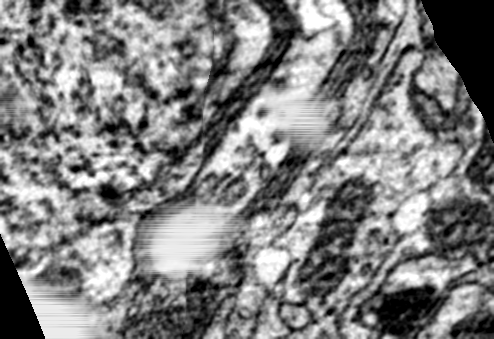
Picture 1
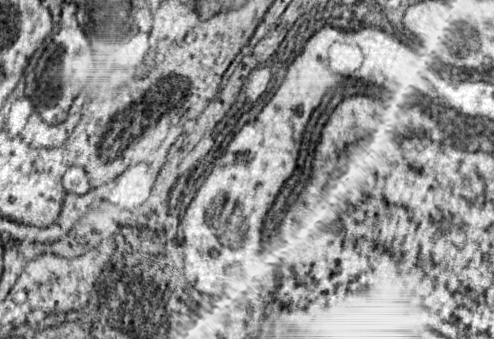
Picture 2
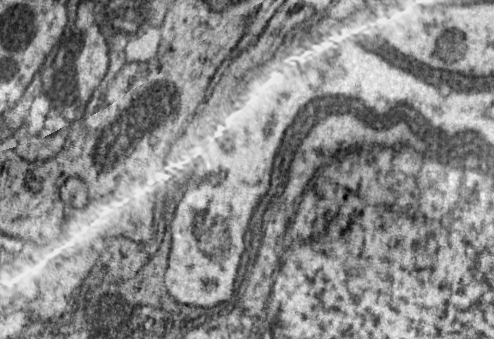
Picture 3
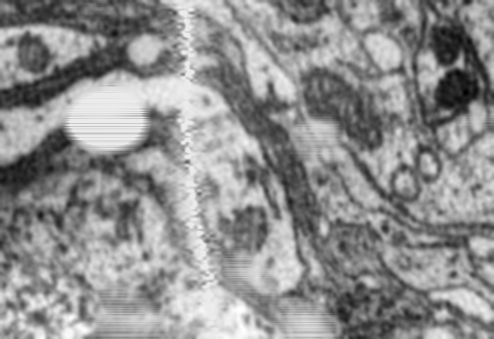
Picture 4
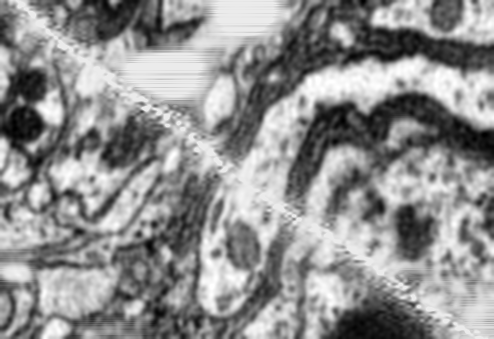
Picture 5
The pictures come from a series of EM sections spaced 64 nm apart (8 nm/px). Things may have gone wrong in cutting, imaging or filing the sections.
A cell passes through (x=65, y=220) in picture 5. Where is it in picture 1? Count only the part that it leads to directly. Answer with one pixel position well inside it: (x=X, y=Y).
(x=296, y=316)

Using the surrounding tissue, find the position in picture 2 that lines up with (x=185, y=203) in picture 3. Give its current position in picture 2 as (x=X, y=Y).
(x=204, y=192)

